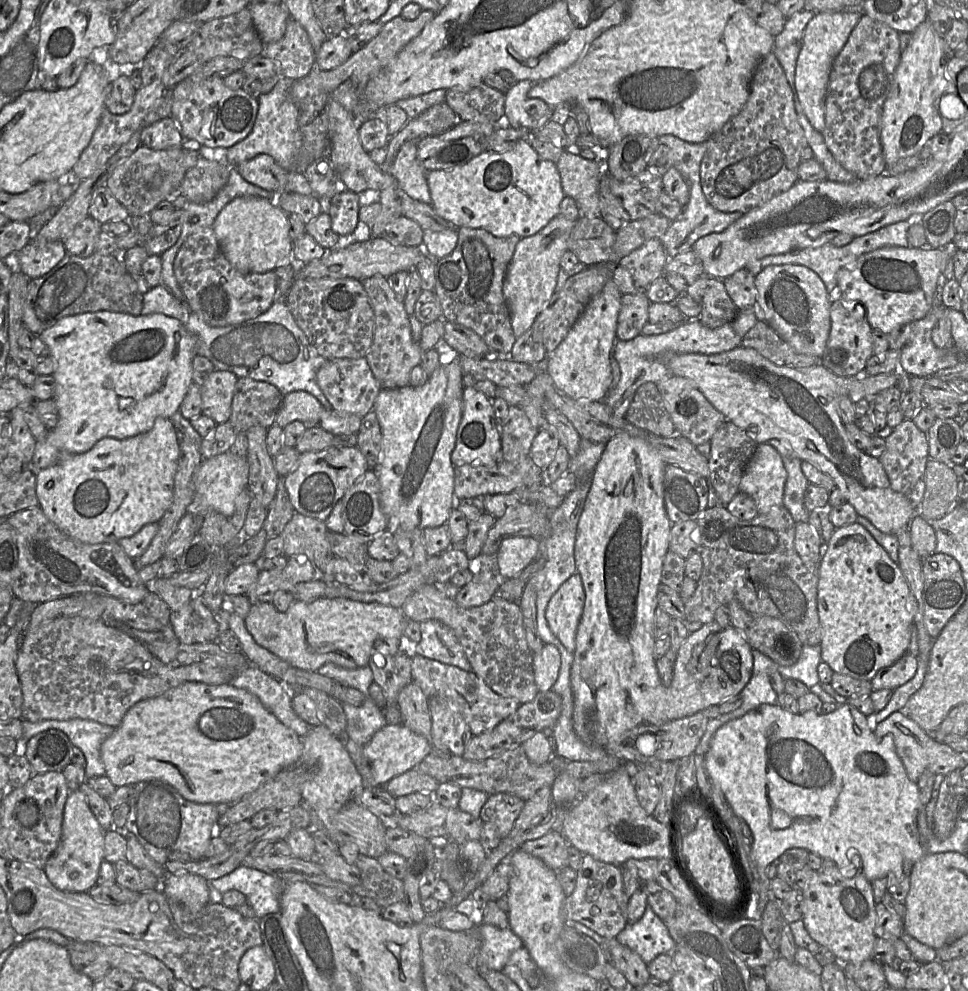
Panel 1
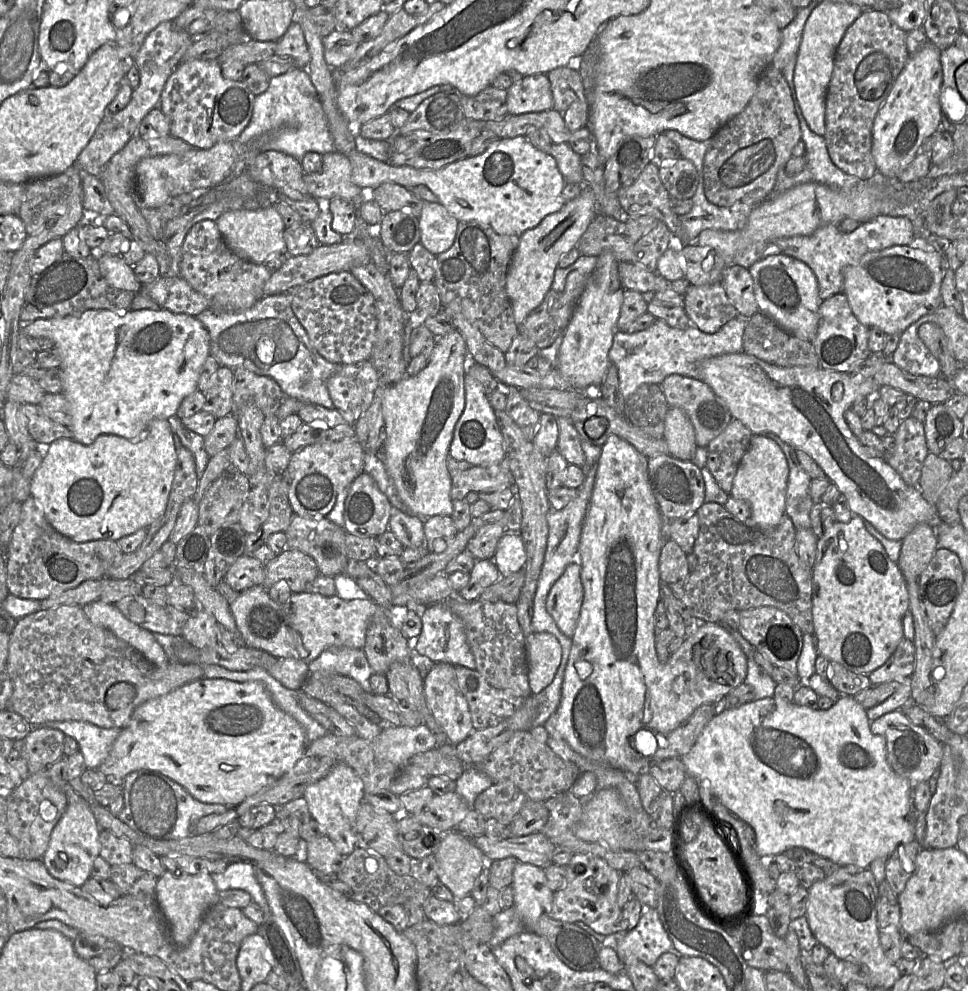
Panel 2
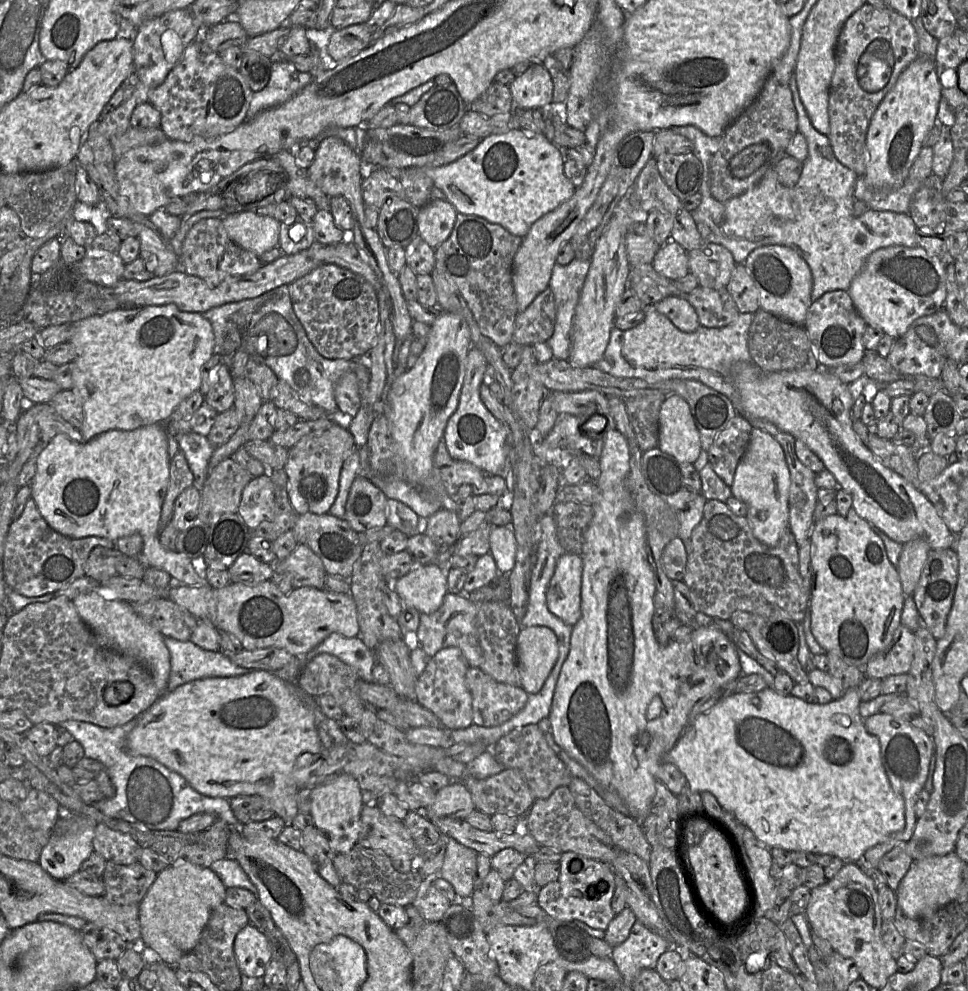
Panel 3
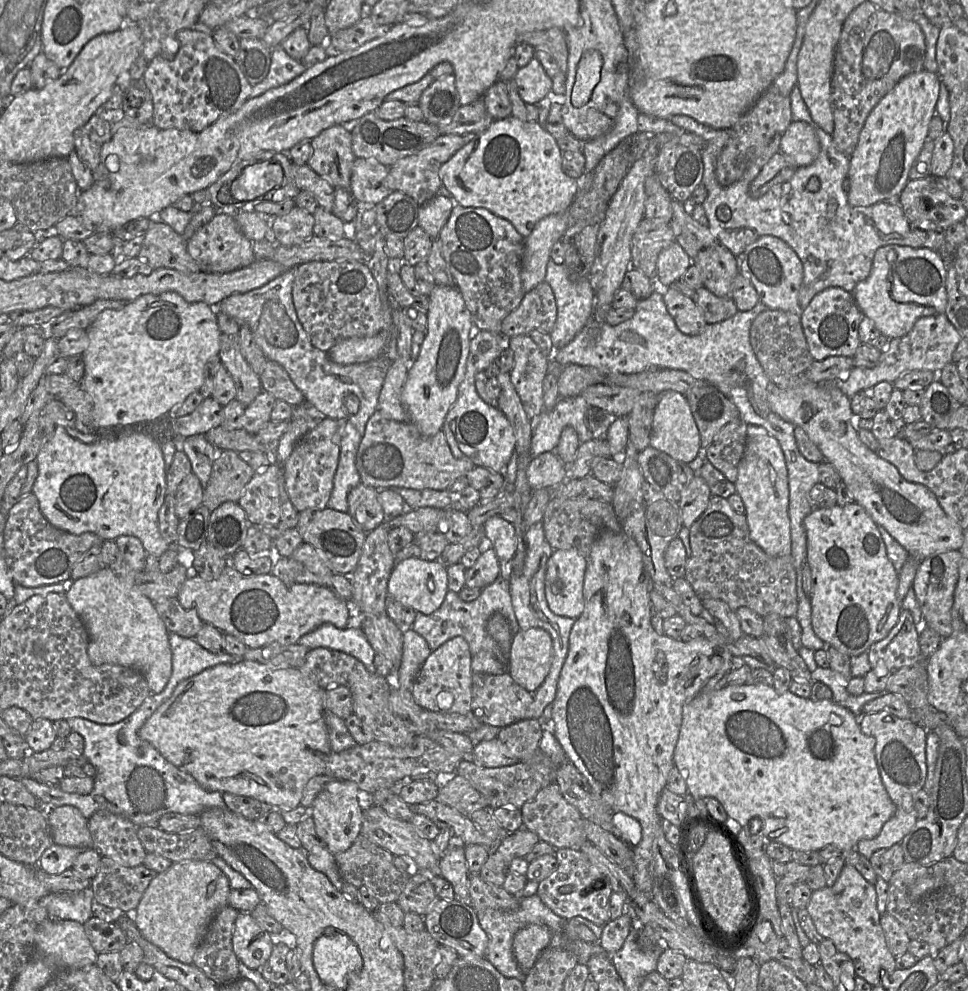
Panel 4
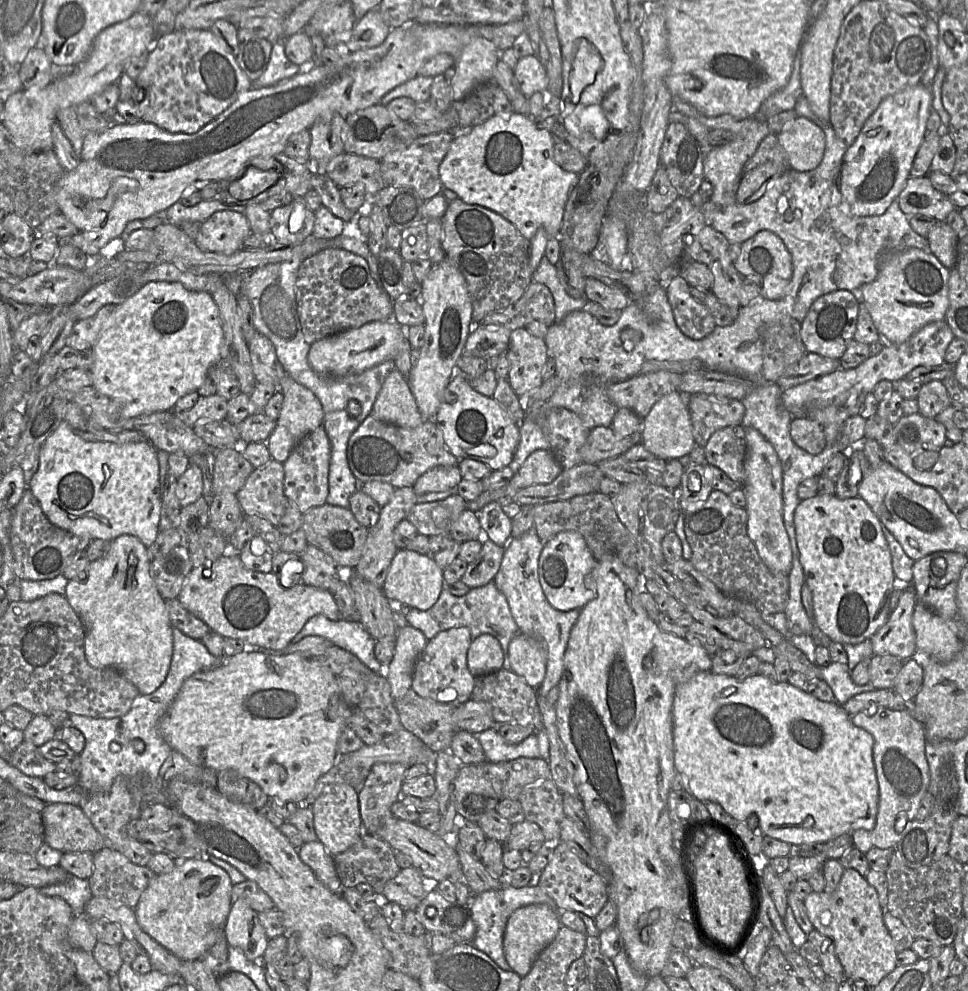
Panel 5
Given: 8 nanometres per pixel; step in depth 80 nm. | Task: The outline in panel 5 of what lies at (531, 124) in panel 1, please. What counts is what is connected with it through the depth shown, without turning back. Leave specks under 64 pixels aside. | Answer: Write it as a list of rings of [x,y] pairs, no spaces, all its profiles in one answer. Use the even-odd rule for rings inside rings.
[[[534,55],[518,60],[514,68],[514,76],[526,98],[531,97],[534,93],[547,90],[549,83],[547,71]]]

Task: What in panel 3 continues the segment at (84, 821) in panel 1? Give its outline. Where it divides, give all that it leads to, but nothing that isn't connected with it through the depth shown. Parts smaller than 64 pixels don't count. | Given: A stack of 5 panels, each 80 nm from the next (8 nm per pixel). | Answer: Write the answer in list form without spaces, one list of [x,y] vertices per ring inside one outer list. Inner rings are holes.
[[[81,825],[73,834],[51,834],[38,861],[42,869],[59,881],[80,871],[81,864],[94,852],[96,825]]]

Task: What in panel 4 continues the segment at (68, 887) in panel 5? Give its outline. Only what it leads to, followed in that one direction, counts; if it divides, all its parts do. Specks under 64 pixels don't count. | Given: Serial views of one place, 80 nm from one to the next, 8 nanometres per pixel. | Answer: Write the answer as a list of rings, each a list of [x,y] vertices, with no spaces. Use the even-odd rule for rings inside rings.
[[[91,887],[77,892],[50,892],[38,901],[46,908],[49,919],[74,920],[81,924],[94,916],[97,903]]]

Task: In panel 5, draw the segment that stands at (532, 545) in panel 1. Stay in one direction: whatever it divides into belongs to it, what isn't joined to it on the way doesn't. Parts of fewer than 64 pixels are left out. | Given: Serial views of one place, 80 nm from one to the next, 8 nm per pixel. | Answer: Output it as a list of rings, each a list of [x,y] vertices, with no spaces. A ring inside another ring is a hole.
[[[492,501],[478,513],[479,521],[487,539],[498,546],[505,547],[512,538],[512,520],[504,513],[502,504]]]

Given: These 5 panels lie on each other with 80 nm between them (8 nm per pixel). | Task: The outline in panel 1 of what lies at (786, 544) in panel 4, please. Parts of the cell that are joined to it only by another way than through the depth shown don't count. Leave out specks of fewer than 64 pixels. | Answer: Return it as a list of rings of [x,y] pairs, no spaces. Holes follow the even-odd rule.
[[[760,443],[744,469],[739,490],[753,498],[758,514],[767,514],[773,507],[783,505],[786,479],[787,471],[779,452],[768,443]]]

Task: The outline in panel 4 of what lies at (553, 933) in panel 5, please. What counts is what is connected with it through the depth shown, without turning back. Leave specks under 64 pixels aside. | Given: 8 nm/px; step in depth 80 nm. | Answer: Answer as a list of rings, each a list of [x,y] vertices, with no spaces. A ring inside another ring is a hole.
[[[530,924],[514,936],[513,953],[520,969],[527,975],[541,953],[549,947],[550,929],[542,924]]]

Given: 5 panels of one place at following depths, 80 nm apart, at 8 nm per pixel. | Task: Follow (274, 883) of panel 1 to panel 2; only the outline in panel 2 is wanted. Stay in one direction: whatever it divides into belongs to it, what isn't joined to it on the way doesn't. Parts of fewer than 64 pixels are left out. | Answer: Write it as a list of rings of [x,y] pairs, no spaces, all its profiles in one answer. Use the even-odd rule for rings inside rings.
[[[231,863],[224,872],[211,874],[211,876],[219,892],[230,889],[244,890],[265,912],[270,912],[265,893],[256,878],[256,868],[253,864]]]

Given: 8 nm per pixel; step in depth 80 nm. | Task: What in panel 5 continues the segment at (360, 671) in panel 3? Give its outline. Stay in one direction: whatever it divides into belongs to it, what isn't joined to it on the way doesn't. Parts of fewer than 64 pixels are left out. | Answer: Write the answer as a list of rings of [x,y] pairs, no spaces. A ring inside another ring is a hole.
[[[315,615],[305,623],[290,644],[297,643],[306,636],[320,636],[331,641],[334,646],[358,657],[374,672],[383,672],[385,668],[375,658],[376,640],[359,621],[346,619],[333,621],[324,615]]]

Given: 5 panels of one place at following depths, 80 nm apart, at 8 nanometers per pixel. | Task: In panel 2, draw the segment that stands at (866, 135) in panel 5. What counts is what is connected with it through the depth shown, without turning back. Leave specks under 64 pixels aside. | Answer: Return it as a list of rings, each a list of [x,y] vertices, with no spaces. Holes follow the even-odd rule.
[[[929,41],[911,54],[876,114],[872,128],[871,152],[877,174],[883,178],[897,179],[918,154],[918,148],[923,140],[933,134],[941,123],[940,102],[943,89],[941,51]]]

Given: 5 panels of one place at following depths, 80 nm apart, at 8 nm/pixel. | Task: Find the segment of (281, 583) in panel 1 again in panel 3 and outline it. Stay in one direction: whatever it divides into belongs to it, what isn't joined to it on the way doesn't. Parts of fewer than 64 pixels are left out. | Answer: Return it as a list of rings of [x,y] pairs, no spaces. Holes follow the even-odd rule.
[[[298,544],[283,560],[273,564],[273,572],[289,575],[293,588],[315,587],[323,589],[328,575],[321,559],[306,545]]]

